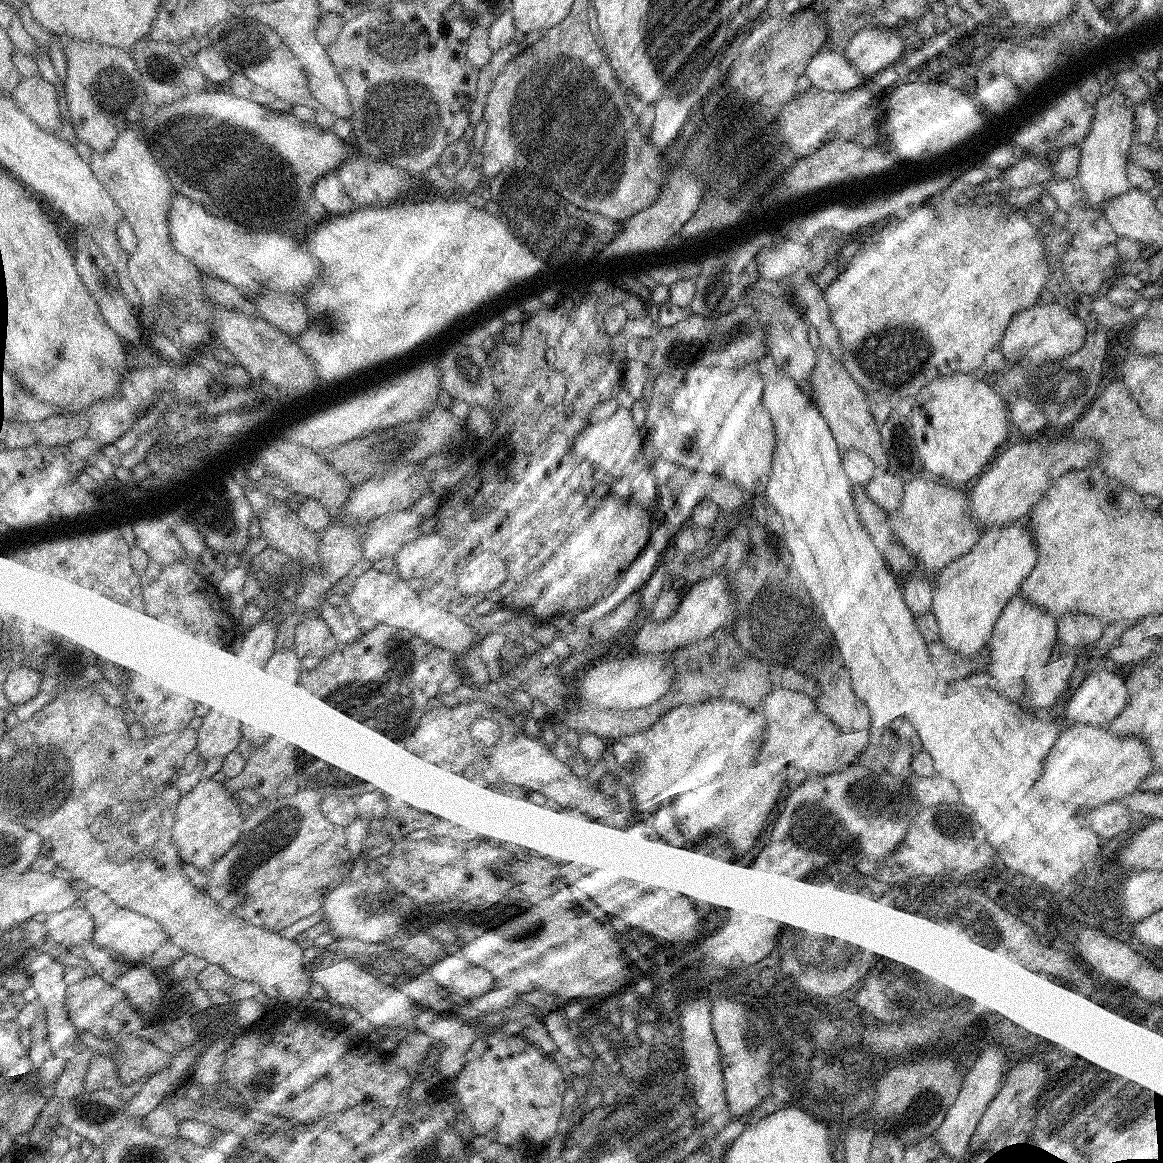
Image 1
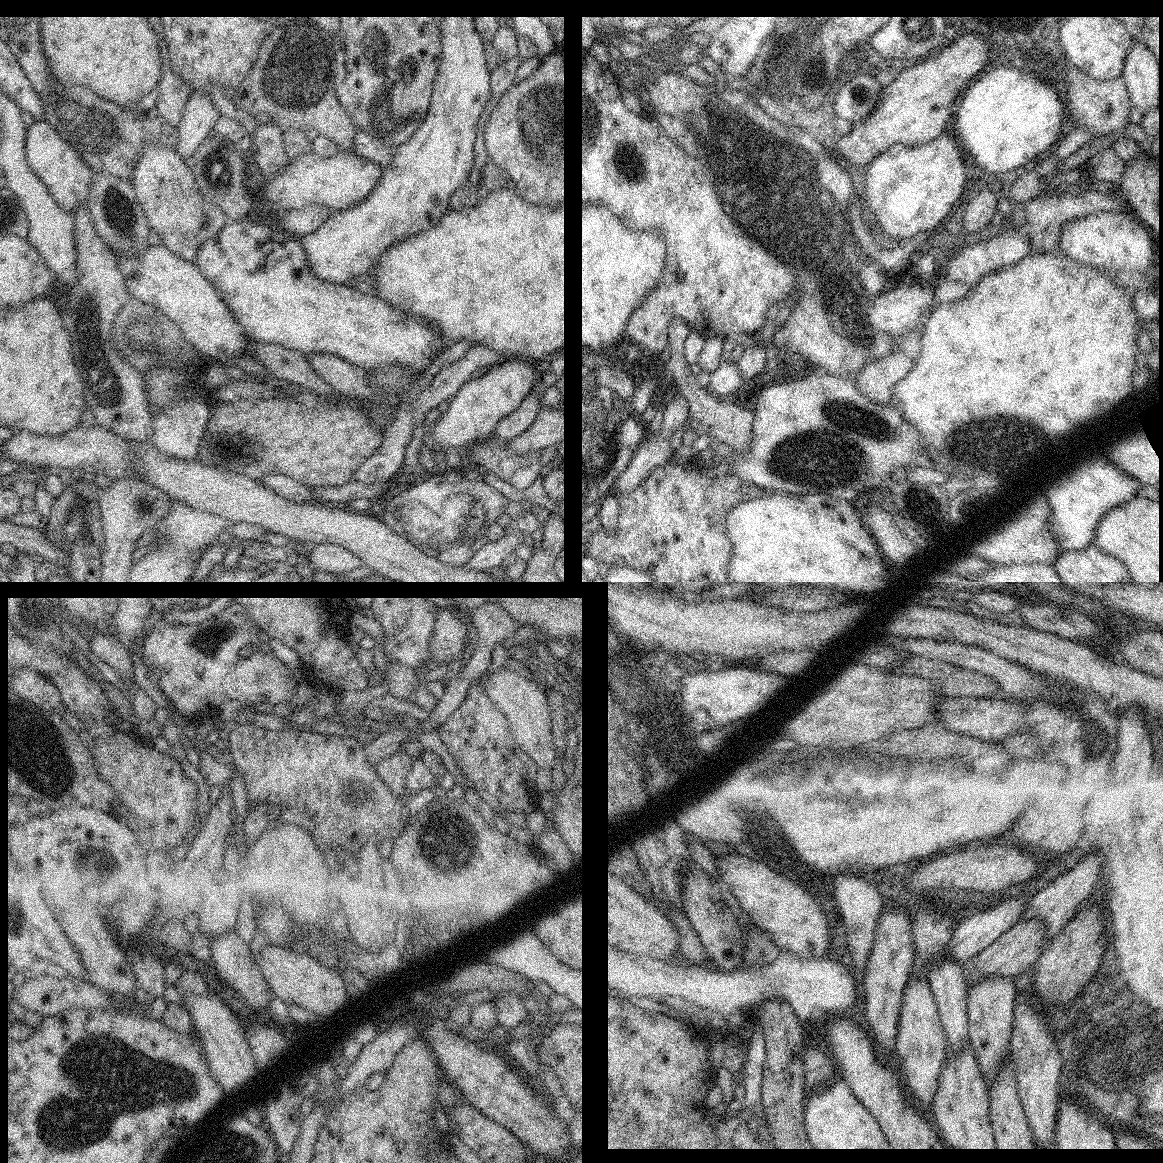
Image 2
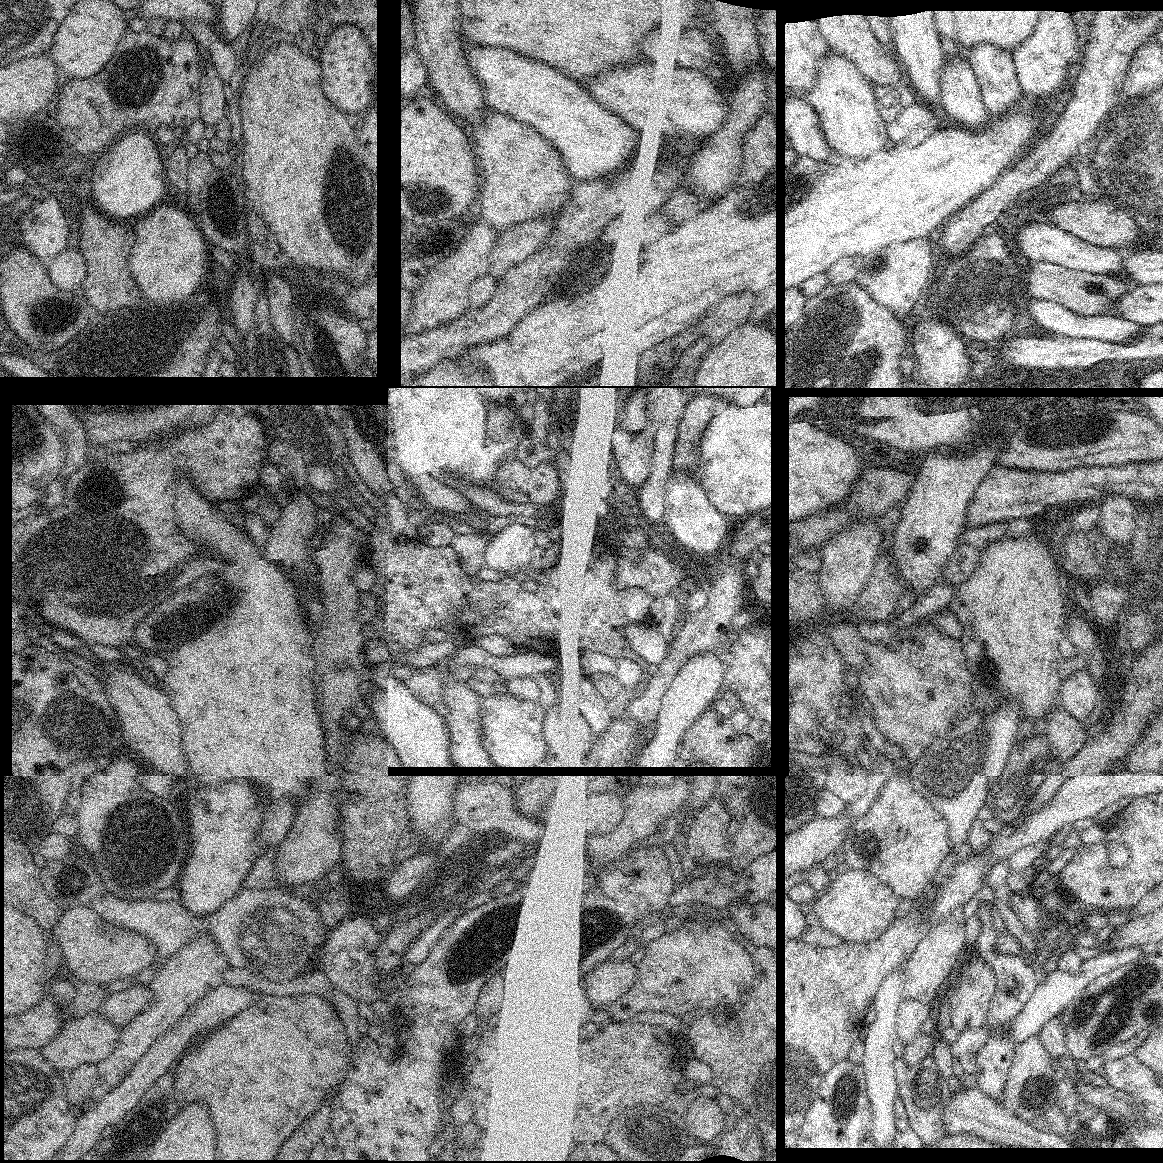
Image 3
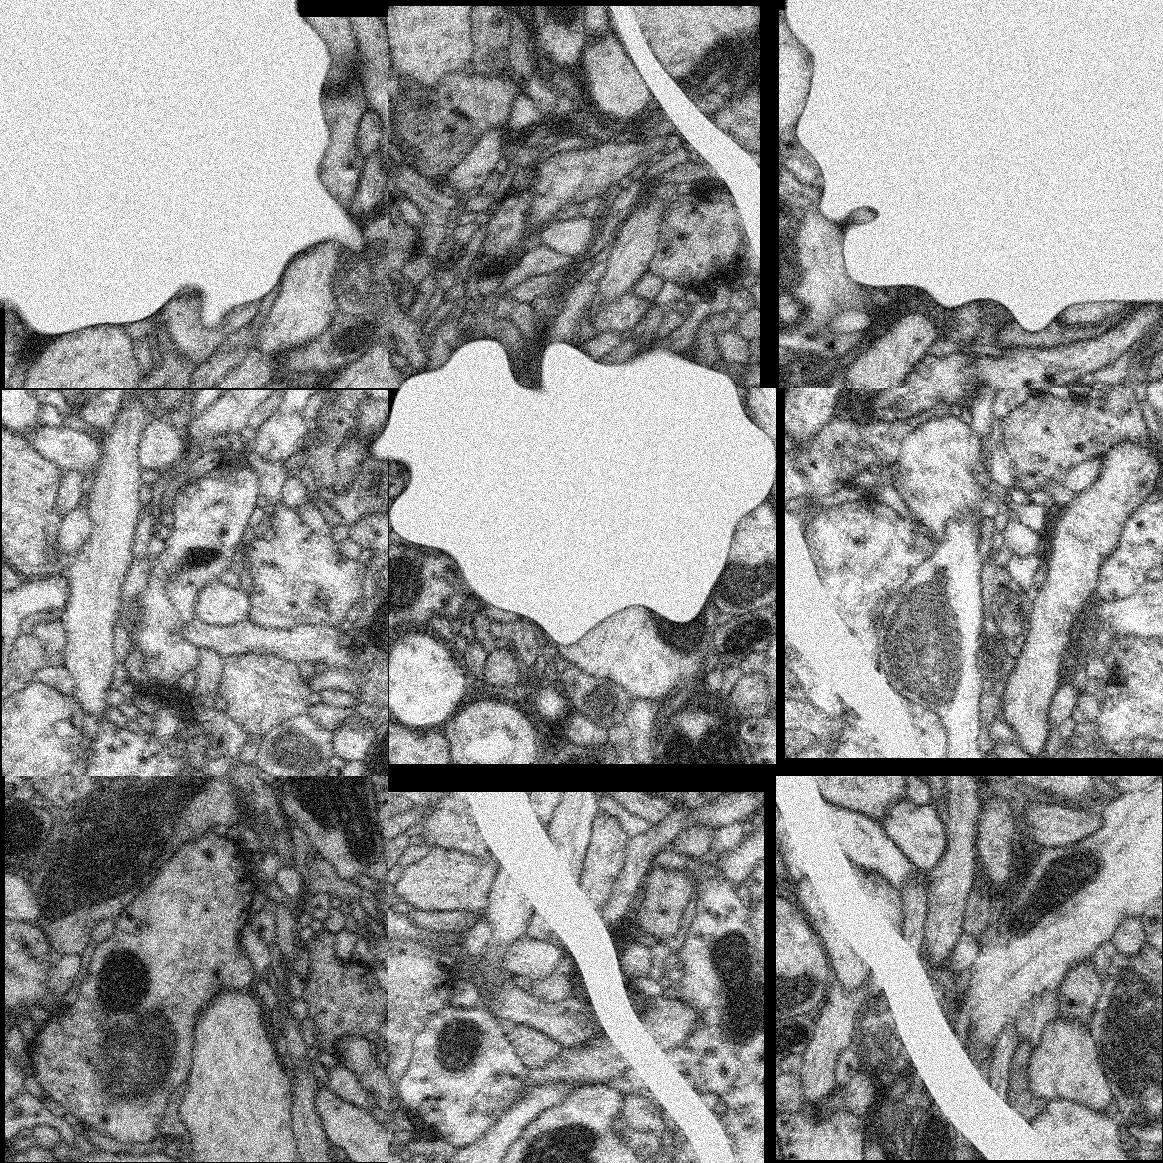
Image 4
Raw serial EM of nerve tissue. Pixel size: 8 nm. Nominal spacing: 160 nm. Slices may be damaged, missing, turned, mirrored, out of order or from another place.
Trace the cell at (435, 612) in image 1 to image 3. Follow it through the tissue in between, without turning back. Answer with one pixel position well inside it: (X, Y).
(694, 688)

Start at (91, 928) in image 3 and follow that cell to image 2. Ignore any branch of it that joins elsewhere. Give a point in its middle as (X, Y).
(167, 191)

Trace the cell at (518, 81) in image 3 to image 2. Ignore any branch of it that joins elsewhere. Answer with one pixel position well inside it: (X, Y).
(1082, 481)

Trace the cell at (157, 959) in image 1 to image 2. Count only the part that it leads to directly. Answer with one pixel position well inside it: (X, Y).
(290, 977)

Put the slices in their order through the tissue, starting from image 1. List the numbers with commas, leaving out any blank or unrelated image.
1, 3, 4, 2

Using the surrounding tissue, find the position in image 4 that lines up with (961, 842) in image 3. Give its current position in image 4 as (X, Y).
(970, 732)

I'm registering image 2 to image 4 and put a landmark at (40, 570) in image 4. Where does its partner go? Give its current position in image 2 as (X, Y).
(209, 424)

